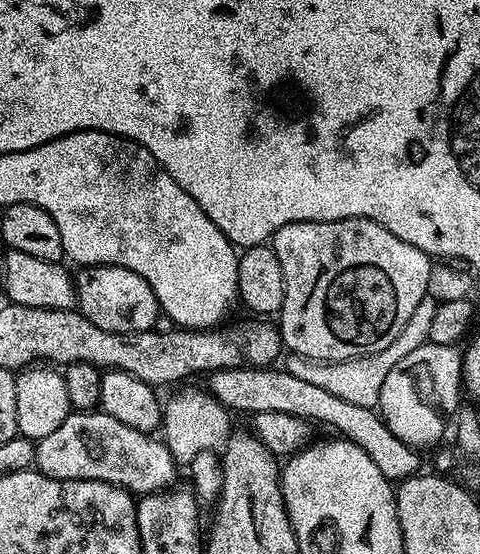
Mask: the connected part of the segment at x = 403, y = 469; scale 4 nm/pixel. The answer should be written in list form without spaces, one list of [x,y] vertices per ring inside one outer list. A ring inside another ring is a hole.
[[[244,367],[242,369],[216,369],[210,374],[209,392],[217,398],[228,411],[236,414],[264,413],[265,411],[281,411],[285,415],[305,417],[312,423],[320,421],[323,425],[332,425],[340,438],[353,442],[377,467],[381,475],[385,475],[392,483],[398,483],[413,477],[420,472],[420,454],[406,445],[383,422],[374,408],[369,406],[359,407],[354,403],[346,402],[329,394],[316,384],[307,383],[303,379],[297,379],[296,375],[287,373],[283,367]]]

